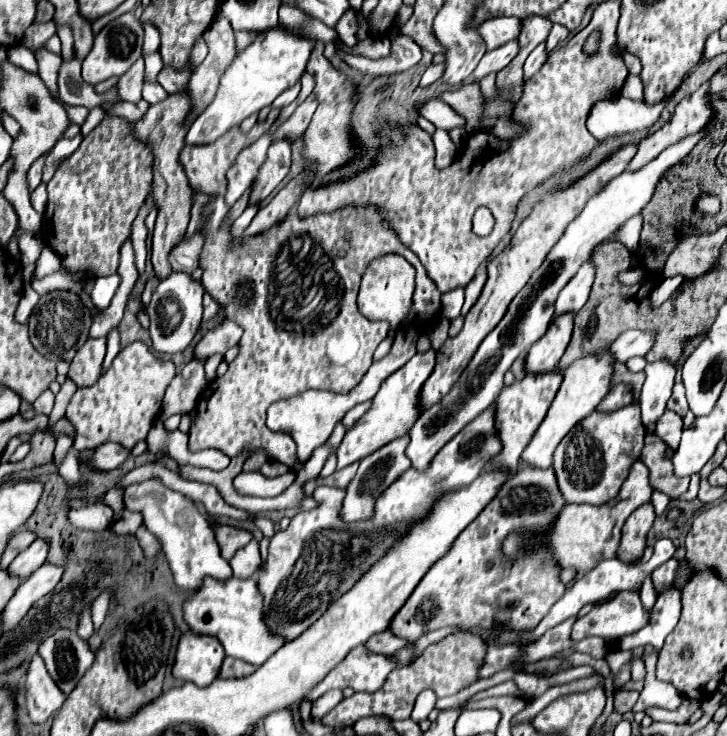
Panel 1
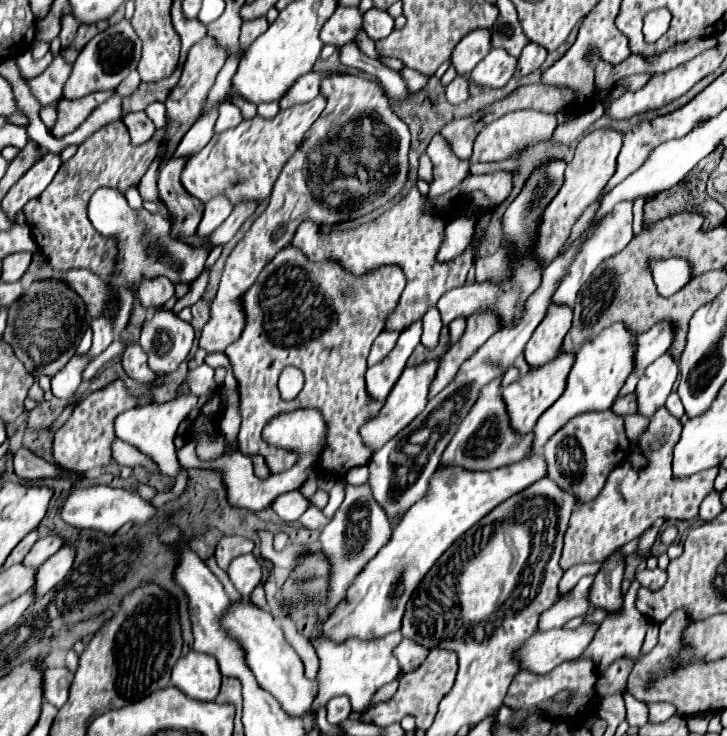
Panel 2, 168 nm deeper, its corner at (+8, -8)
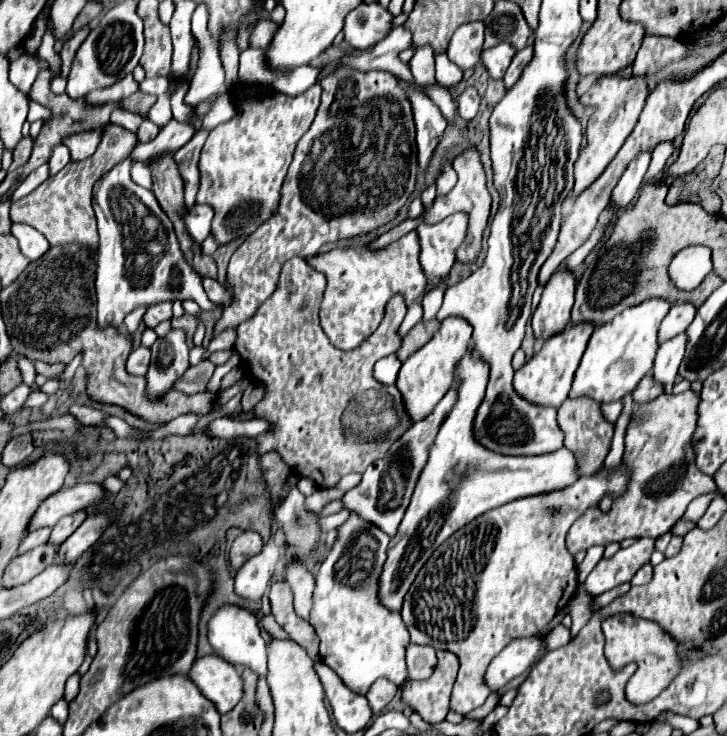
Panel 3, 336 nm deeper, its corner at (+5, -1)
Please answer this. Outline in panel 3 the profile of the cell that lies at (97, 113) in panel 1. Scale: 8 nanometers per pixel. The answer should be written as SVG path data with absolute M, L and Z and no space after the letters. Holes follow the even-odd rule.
M59 144L53 154L51 154L51 160L49 160L49 168L51 168L51 176L55 176L67 162L71 160L71 154L69 154L69 148L65 144Z

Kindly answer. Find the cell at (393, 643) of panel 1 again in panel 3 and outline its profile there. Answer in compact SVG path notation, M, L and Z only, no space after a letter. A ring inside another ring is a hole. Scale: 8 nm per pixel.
M413 642L407 644L407 666L409 666L409 676L413 680L429 678L435 664L437 664L435 648L419 646L419 644L413 644Z

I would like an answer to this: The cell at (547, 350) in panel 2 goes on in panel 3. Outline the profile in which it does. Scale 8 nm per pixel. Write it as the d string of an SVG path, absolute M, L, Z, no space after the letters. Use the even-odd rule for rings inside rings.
M555 272L545 286L541 302L533 312L533 334L545 342L553 334L563 332L569 324L569 312L573 308L575 276L571 272Z

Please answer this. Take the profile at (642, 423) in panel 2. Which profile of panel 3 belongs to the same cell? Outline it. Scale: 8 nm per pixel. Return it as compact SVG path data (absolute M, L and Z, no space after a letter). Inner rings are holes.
M621 400L611 402L611 404L601 404L601 410L603 410L603 416L605 416L609 422L615 422L623 410L623 404L621 404Z

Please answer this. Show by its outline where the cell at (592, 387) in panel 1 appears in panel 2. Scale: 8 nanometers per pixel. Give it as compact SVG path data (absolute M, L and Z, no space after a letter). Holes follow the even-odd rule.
M612 323L604 331L600 331L592 341L584 343L576 353L574 367L568 375L568 385L564 395L548 409L534 427L534 449L532 455L542 453L544 443L572 417L586 411L604 411L610 409L618 391L626 383L628 375L634 371L634 353L636 353L636 333L632 333L624 323Z

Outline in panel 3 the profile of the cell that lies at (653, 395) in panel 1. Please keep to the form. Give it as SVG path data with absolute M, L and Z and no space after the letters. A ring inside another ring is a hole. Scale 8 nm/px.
M679 334L679 336L667 340L665 344L661 344L657 350L653 378L655 378L655 382L663 384L665 392L671 392L671 388L675 384L677 368L683 360L683 354L685 354L685 342L687 342L687 336Z

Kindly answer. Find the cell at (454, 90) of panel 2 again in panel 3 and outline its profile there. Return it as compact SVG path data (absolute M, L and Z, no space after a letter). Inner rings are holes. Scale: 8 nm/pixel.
M467 86L465 88L465 92L457 100L457 108L459 108L461 118L465 118L465 120L475 118L477 108L479 108L479 94L477 94L475 86Z

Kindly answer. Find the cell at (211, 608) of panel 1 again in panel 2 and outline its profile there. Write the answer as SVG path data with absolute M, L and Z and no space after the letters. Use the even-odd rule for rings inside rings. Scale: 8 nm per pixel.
M242 599L238 603L232 603L228 609L228 615L224 617L224 627L228 627L228 633L234 639L240 639L242 647L246 647L246 659L252 667L252 673L256 675L256 681L264 691L274 695L282 709L290 717L304 717L310 713L310 707L318 695L318 685L304 677L304 665L294 647L286 641L280 623L274 621L268 609L258 609L250 601Z

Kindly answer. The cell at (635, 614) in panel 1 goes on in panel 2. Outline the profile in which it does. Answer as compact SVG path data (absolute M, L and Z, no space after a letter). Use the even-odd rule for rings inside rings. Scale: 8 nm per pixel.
M580 625L578 629L552 629L552 631L536 631L532 639L524 641L512 657L518 663L520 671L530 671L536 675L546 675L554 667L564 661L578 659L590 641L598 625Z

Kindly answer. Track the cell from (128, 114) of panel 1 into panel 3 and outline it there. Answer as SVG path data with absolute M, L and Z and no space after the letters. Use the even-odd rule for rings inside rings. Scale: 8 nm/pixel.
M145 120L145 122L139 126L137 136L139 136L141 142L149 142L149 140L153 140L153 138L157 136L157 132L159 132L159 126L155 126L151 120Z

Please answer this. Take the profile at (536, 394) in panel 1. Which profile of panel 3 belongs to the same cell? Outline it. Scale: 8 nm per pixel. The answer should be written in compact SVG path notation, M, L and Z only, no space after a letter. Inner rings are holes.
M569 324L559 336L549 338L543 344L543 348L531 360L527 360L523 368L519 368L515 372L515 378L513 378L515 392L519 396L523 396L525 400L531 400L533 404L559 408L559 404L563 404L563 400L567 398L567 394L571 390L573 374L581 362L581 356L585 352L591 332L593 332L591 324L579 324L579 326Z

